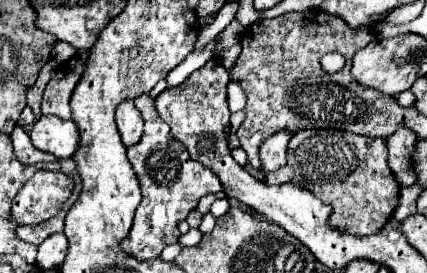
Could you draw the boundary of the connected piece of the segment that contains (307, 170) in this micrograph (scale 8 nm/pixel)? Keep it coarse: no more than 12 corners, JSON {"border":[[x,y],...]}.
{"border":[[302,129],[266,173],[332,209],[334,227],[372,235],[400,185],[382,139]]}

